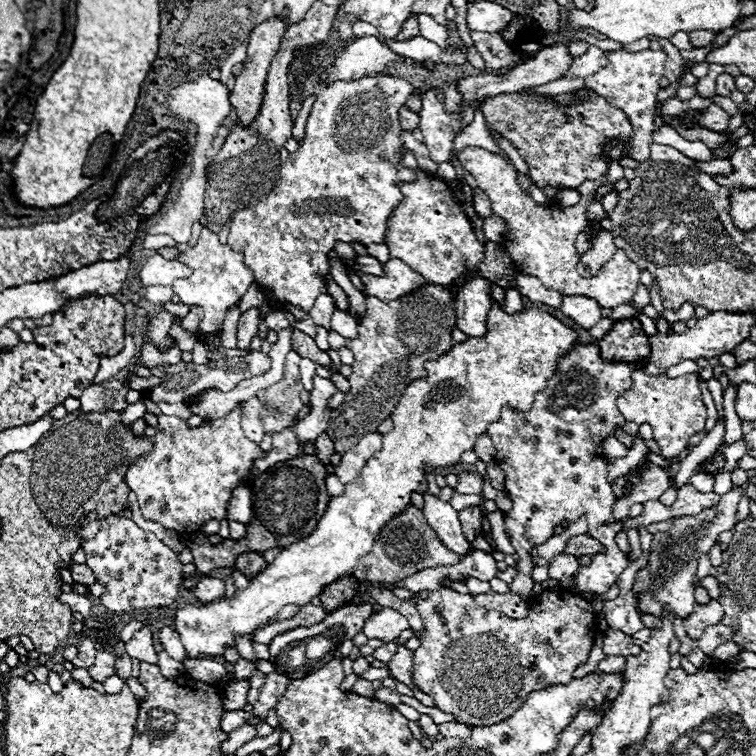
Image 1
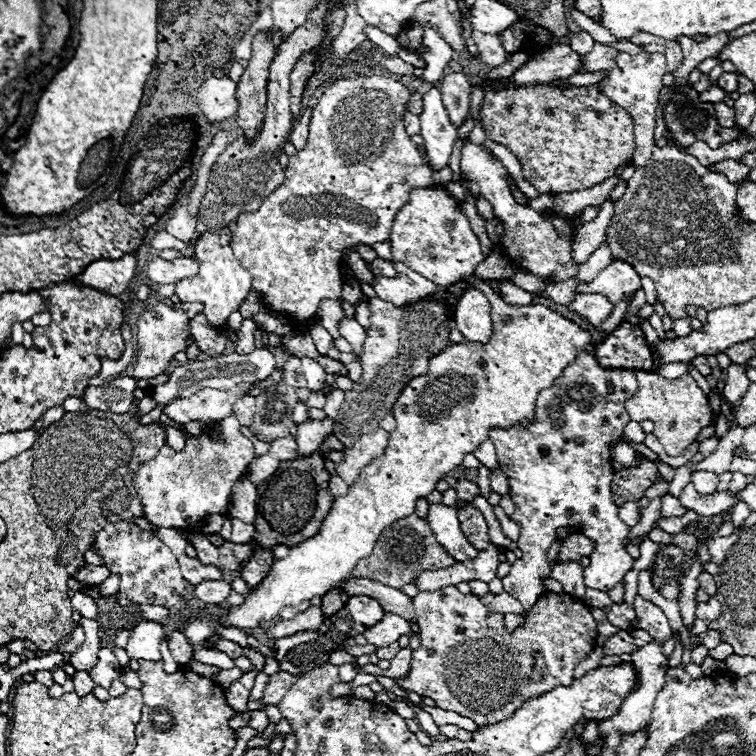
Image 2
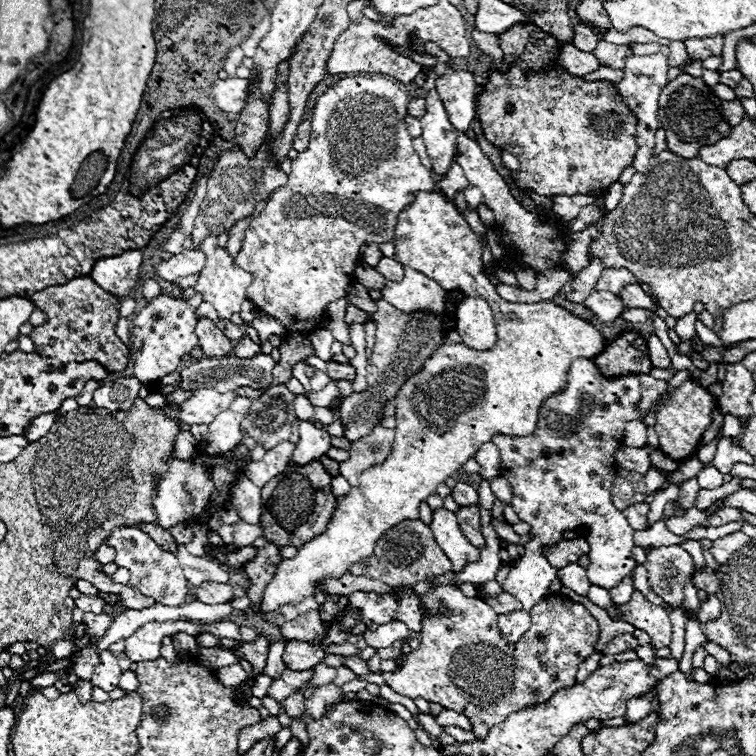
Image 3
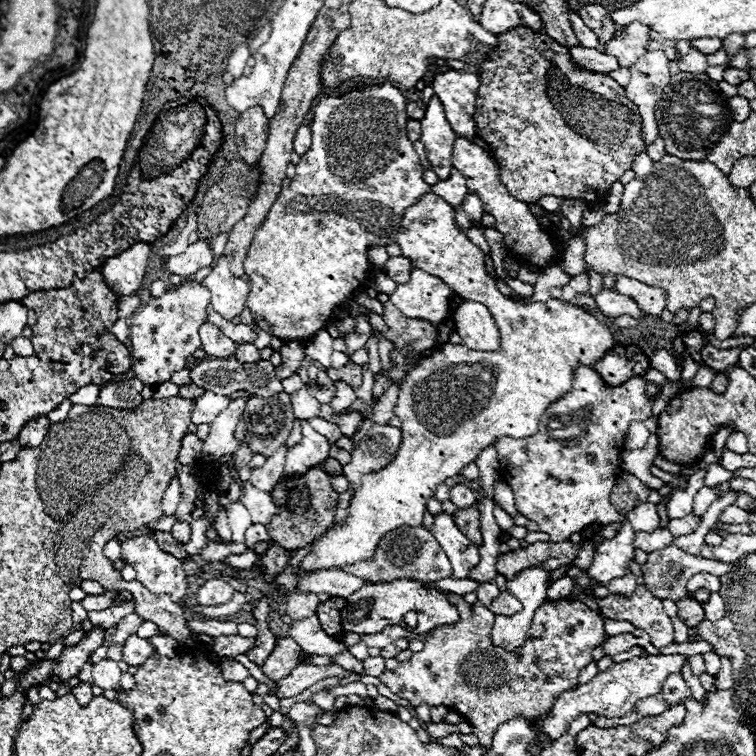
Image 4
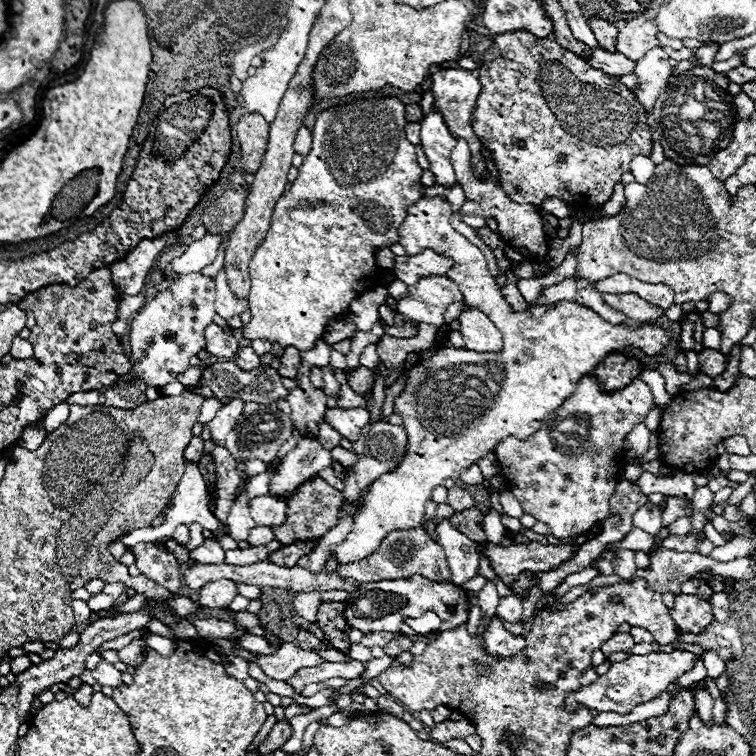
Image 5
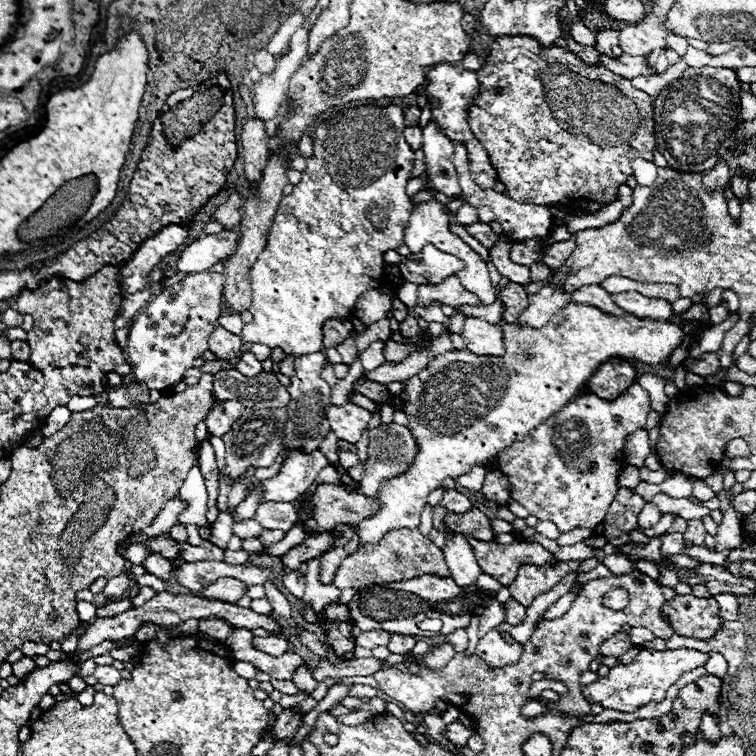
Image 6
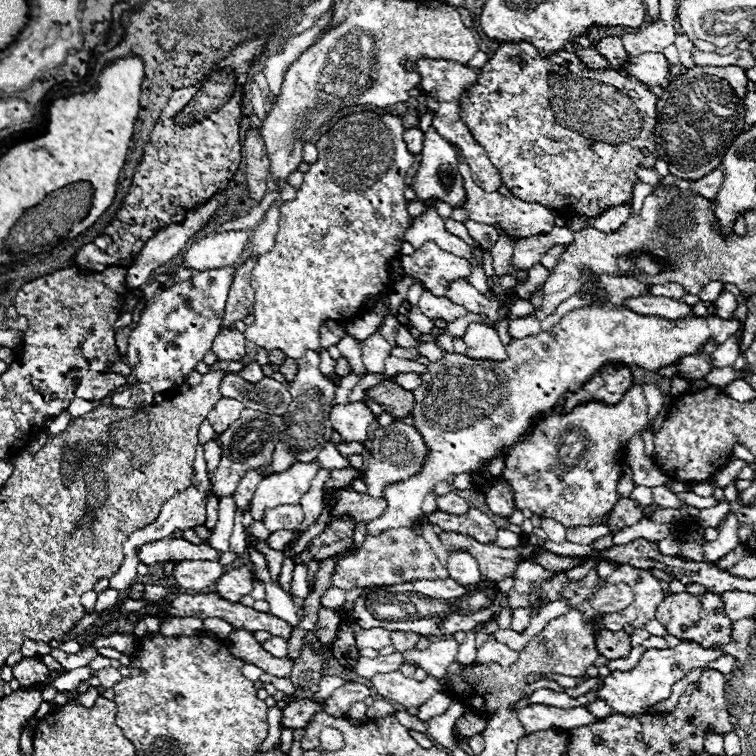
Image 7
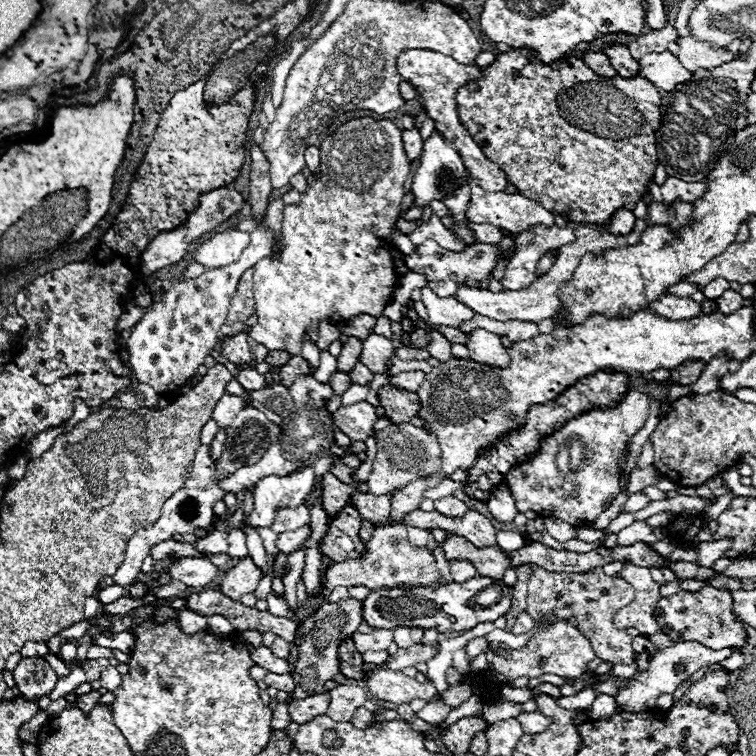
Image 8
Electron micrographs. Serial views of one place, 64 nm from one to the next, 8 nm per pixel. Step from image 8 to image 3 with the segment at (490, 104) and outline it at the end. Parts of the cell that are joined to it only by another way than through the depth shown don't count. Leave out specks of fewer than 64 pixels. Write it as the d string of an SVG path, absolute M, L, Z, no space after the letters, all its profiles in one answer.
M516 24L512 26L510 30L506 30L504 34L498 36L500 38L500 48L504 50L504 58L500 62L500 66L492 66L490 72L488 72L488 80L486 80L486 86L482 90L482 94L478 96L478 122L480 122L480 128L486 136L486 140L490 144L494 144L496 148L500 150L506 150L508 154L516 156L516 160L520 162L520 170L518 172L512 172L512 180L514 184L524 192L524 194L540 194L540 196L576 196L576 194L588 194L588 196L600 196L604 194L602 190L608 190L608 186L612 186L614 182L618 182L620 174L624 168L632 166L632 160L634 160L634 154L636 154L636 114L632 110L628 110L624 98L618 94L616 86L610 82L610 80L596 80L596 82L586 82L582 76L572 76L568 74L562 66L556 64L556 58L558 58L558 52L560 52L560 42L554 40L550 34L542 32L538 26L534 24Z

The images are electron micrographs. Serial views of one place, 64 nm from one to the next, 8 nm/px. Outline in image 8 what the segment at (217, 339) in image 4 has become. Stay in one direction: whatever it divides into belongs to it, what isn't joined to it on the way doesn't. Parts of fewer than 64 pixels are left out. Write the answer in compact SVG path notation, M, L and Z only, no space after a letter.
M238 334L234 338L228 338L222 344L222 356L234 364L252 364L254 358L252 358L252 350L248 346L248 336Z

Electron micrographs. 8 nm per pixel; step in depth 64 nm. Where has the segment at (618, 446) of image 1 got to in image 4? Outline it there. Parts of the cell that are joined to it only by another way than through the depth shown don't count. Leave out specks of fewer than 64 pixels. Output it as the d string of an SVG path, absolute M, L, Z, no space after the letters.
M652 434L648 444L642 450L632 450L632 452L624 450L622 452L622 468L632 472L650 490L660 490L669 484L650 474L650 466L656 456L658 456L658 440L656 440L656 434Z

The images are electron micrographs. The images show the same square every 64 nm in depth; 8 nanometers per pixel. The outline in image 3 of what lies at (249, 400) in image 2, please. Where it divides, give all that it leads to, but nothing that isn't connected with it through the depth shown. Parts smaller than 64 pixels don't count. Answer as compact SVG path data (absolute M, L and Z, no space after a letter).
M238 396L228 410L218 414L218 418L212 424L208 424L208 438L204 440L208 454L222 454L238 446L238 426L242 418L250 412L250 406L252 400Z

